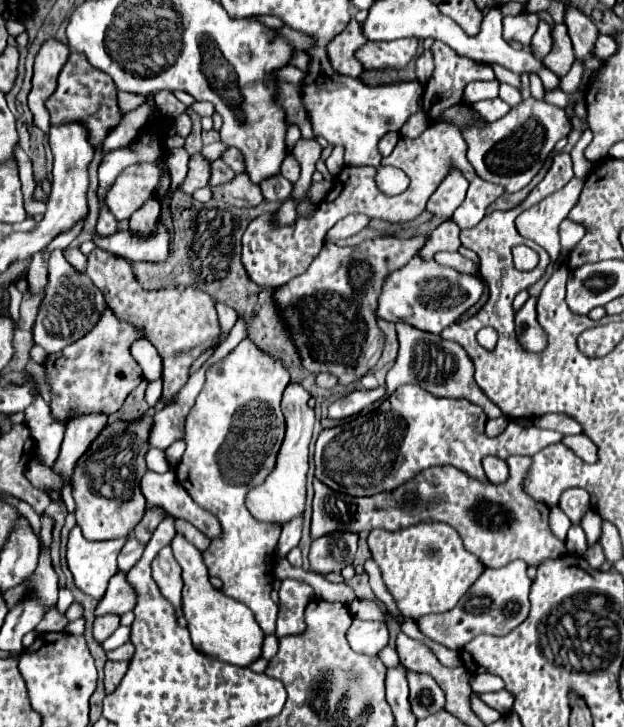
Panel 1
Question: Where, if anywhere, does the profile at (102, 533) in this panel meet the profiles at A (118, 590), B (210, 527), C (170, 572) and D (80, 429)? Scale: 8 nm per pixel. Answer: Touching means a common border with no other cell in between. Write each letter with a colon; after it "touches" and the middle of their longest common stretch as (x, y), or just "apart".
A: apart
B: touches (141, 490)
C: apart
D: touches (86, 450)

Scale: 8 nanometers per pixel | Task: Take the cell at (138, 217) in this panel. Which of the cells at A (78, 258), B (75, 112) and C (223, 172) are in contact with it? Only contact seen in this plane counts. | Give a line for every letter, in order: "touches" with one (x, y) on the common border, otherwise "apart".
A: apart
B: apart
C: apart

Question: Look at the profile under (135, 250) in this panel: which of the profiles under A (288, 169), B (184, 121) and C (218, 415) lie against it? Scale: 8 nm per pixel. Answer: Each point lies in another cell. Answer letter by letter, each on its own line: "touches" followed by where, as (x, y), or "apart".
A: apart
B: apart
C: apart

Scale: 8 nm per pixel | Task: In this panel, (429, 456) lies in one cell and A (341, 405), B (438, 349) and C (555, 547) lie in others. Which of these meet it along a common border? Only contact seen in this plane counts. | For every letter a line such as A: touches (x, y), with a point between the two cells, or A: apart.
A: touches (353, 416)
B: touches (445, 397)
C: touches (404, 483)

